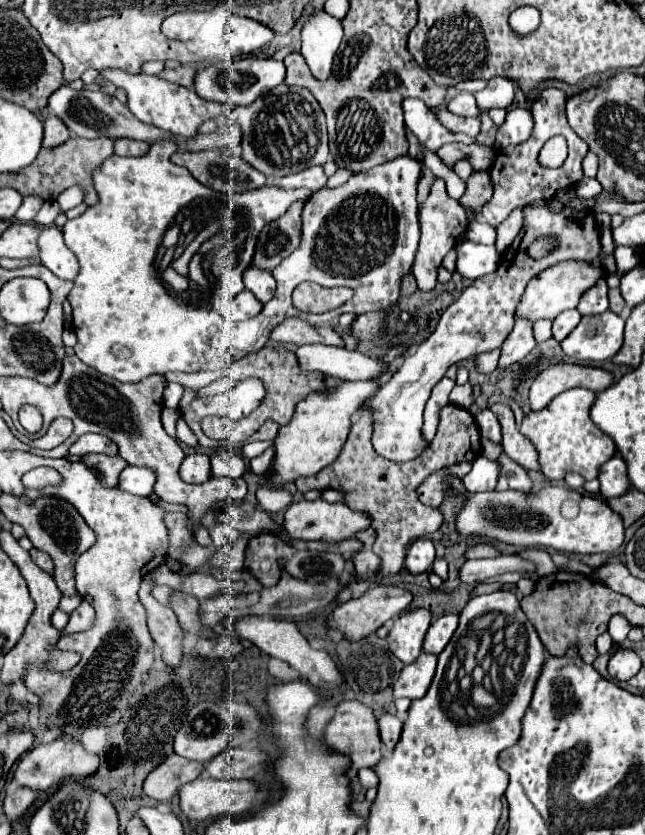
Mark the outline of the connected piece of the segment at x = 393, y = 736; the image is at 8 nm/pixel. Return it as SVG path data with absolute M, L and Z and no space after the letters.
M384 714L384 716L380 716L378 726L380 726L380 738L384 744L384 750L392 752L400 738L400 732L402 732L402 720L394 714Z

